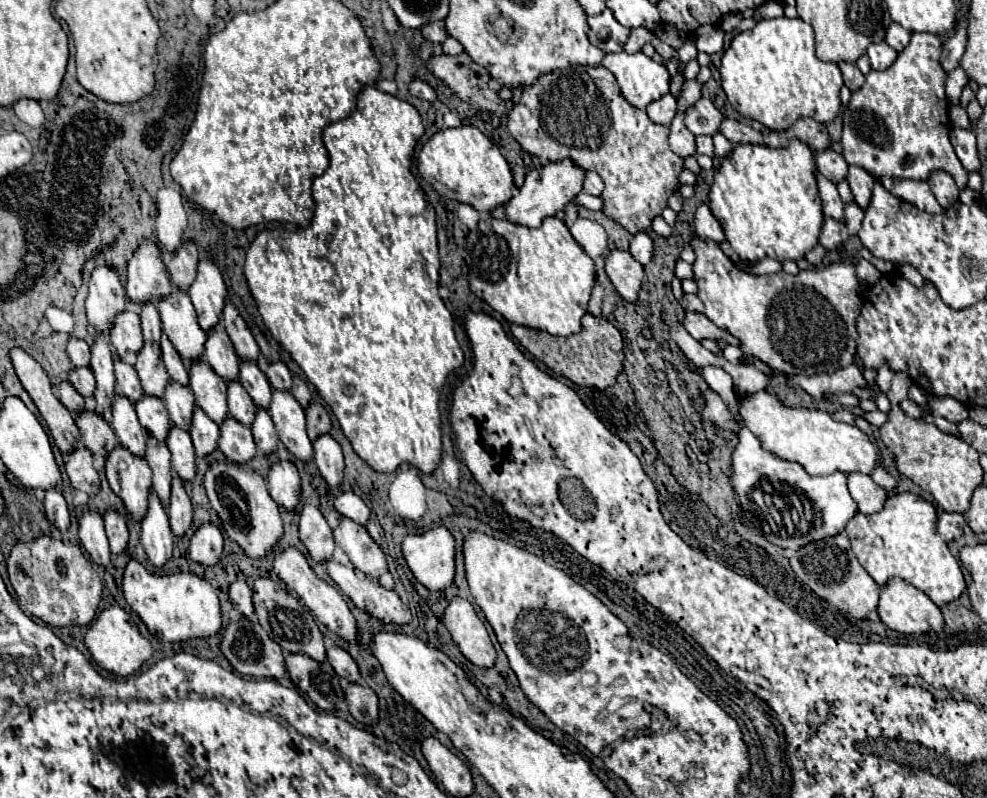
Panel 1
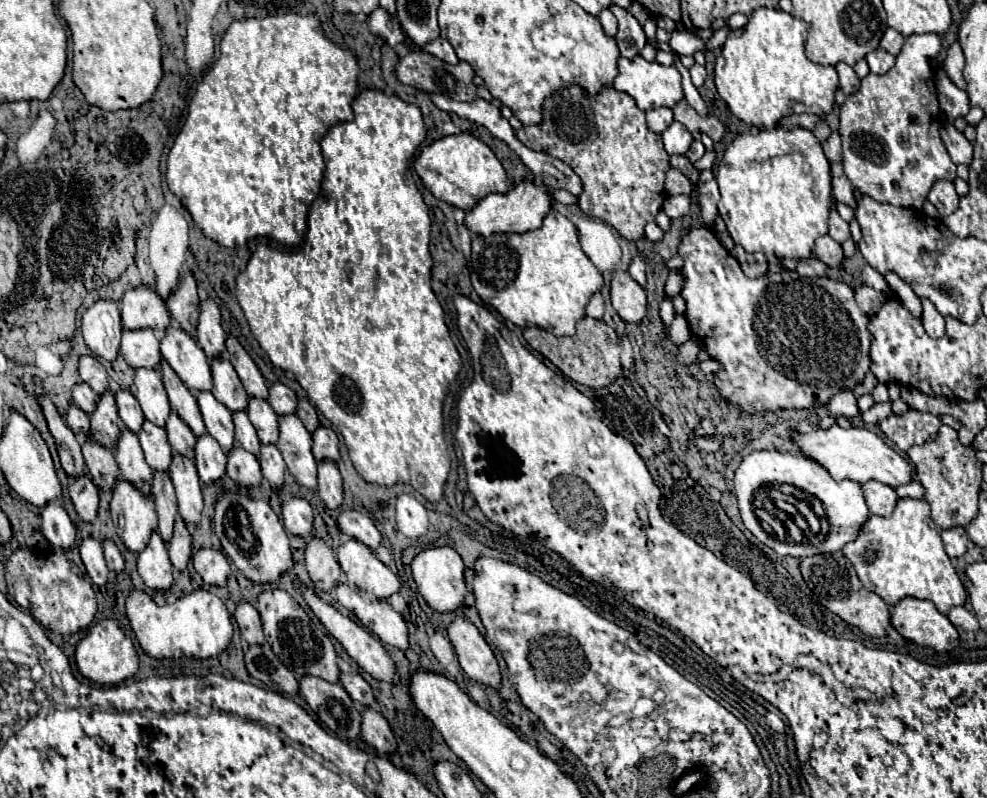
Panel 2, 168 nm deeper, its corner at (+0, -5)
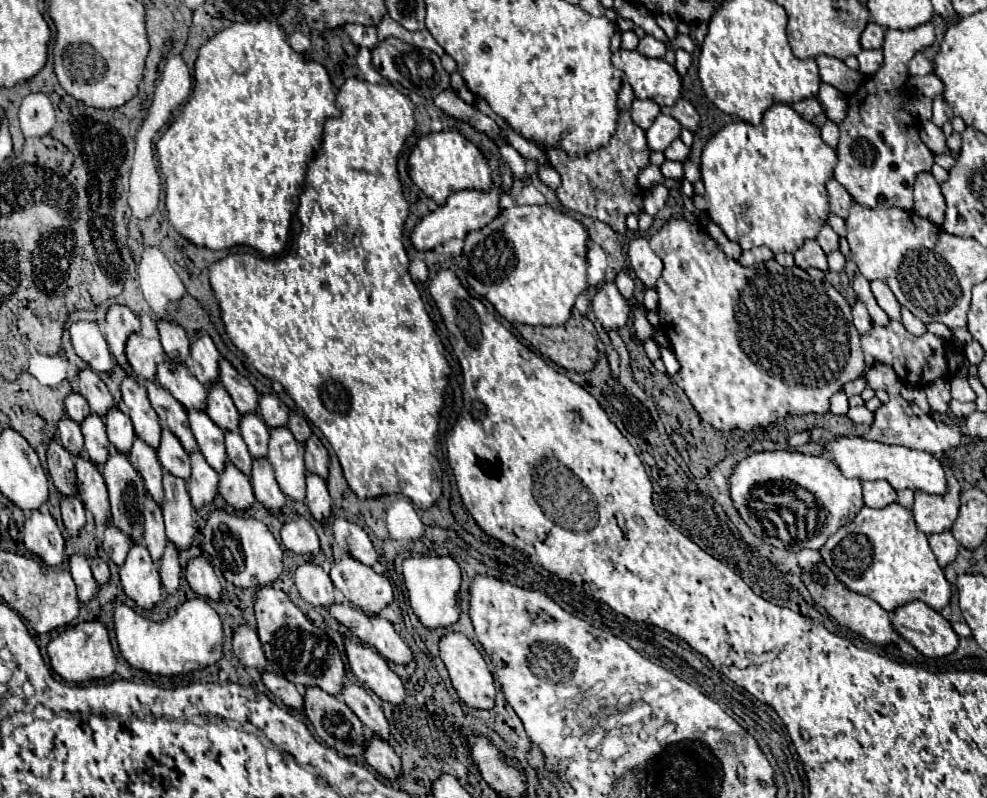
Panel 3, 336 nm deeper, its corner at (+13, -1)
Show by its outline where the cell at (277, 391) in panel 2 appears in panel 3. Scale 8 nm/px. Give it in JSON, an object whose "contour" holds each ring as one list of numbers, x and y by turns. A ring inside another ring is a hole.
{"contour":[[264,394,258,402,258,412,268,428,286,426,288,422,288,406,276,394]]}

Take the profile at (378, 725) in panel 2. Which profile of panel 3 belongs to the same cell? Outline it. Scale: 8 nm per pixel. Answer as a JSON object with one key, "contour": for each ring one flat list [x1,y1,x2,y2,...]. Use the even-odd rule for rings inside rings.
{"contour":[[376,734,366,736,364,758,384,778,394,780,400,776,400,764,402,764,400,756,394,752,394,748,386,740,380,740,380,736]]}

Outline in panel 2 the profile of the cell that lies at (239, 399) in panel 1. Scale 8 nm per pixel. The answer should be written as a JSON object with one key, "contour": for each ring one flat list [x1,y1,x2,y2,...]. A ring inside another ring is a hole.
{"contour":[[235,412,235,414,233,414,233,422,235,422,235,438,237,438,239,446,259,458,261,442,259,442,259,438,257,438,257,432,255,432,253,424,249,422,247,414,245,414,245,412]]}

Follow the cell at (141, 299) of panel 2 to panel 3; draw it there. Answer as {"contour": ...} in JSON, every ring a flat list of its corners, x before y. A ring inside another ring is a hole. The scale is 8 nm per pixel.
{"contour":[[112,304,108,308,108,314,106,314,106,326,104,326,104,336,106,336,106,342,110,346,110,352,116,356,118,364,130,372,132,368,128,366,126,362,126,356,124,356,124,344,126,344,126,338,132,334,132,332,138,332,140,330,140,316,136,312,132,312,128,306,122,306,122,304]]}

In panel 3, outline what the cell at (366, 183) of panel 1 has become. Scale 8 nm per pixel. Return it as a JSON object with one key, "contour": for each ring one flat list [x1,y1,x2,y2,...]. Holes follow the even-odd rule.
{"contour":[[350,78,342,84,336,96,336,108,342,110,342,116,326,120,322,144,316,150,312,162,308,164,306,186,304,192,300,194,300,206,298,206,298,218,302,222,302,230,296,238,296,252,290,252,278,260,262,258,254,254,230,254,210,266,210,284,222,310,220,312,222,322,234,346,246,354,246,358,260,374,282,382,282,386,292,396,296,406,328,438,342,464,344,478,352,488,352,492,358,498,400,494,410,498,418,508,426,510,442,496,442,482,440,482,442,470,436,460,436,430,438,430,440,410,444,404,444,388,448,384,450,366,442,354,442,342,434,332,432,320,424,308,420,292,410,278,408,272,410,260,404,248,404,224,408,218,408,202,402,192,396,162,406,138,414,130,412,102,408,96,400,94,392,84,370,84,360,78]]}

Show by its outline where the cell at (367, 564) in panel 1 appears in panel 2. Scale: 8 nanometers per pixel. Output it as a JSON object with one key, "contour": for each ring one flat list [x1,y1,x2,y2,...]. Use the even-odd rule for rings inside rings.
{"contour":[[349,538,335,552,349,584,375,594,379,600,399,592,399,578,359,540]]}

